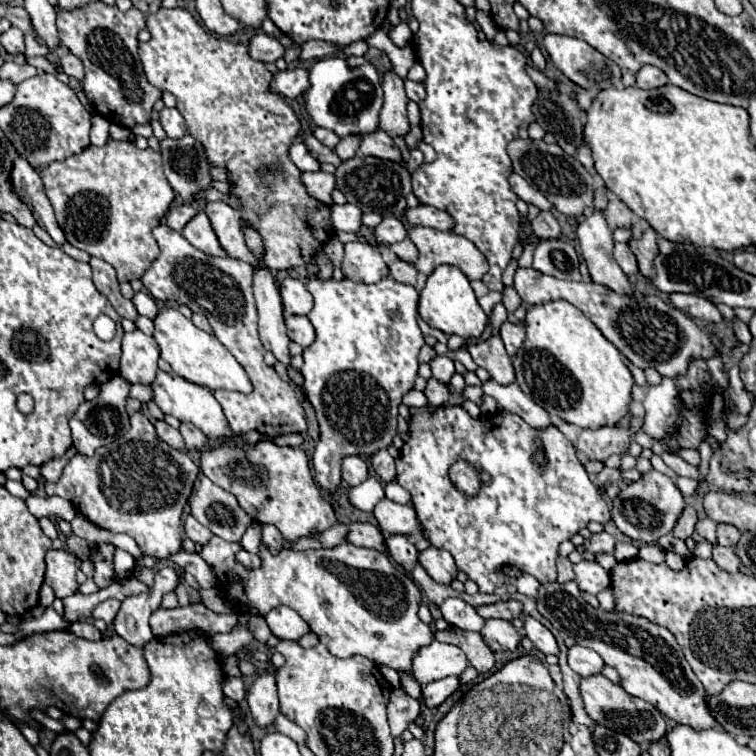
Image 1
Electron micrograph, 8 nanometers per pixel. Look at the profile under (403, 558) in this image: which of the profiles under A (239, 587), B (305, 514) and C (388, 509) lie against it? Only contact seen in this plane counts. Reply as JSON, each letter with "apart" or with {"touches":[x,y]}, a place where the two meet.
{"A":{"touches":[392,561]},"B":"apart","C":{"touches":[399,534]}}

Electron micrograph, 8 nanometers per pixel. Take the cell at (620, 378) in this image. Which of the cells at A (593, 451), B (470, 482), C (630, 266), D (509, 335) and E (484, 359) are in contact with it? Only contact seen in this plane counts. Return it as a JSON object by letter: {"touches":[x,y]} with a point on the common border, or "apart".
{"A":{"touches":[604,425]},"B":"apart","C":"apart","D":{"touches":[522,343]},"E":{"touches":[513,369]}}

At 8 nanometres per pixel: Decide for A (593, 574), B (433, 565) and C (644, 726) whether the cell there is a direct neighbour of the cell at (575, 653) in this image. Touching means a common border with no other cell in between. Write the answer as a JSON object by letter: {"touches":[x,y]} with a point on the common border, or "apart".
{"A":"apart","B":"apart","C":{"touches":[592,675]}}

